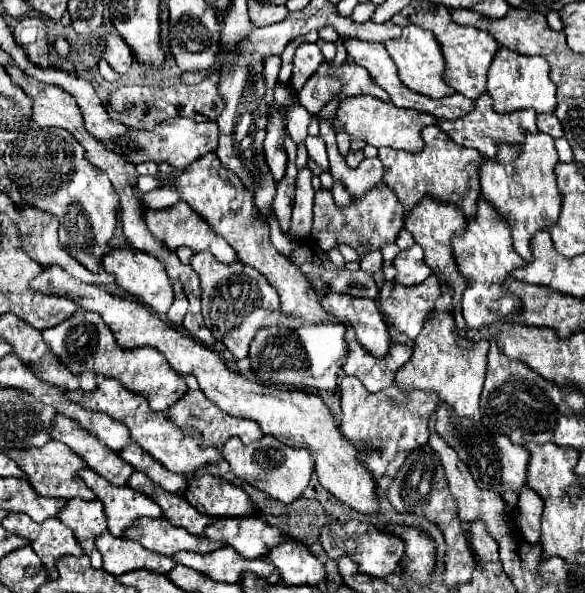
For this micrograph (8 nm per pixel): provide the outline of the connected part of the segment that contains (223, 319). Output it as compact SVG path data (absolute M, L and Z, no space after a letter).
M210 252L194 254L190 266L200 276L202 316L206 328L216 340L224 342L224 346L234 354L236 360L244 360L248 356L248 346L254 340L256 330L266 326L272 314L280 312L278 292L258 270L242 262L222 264Z

